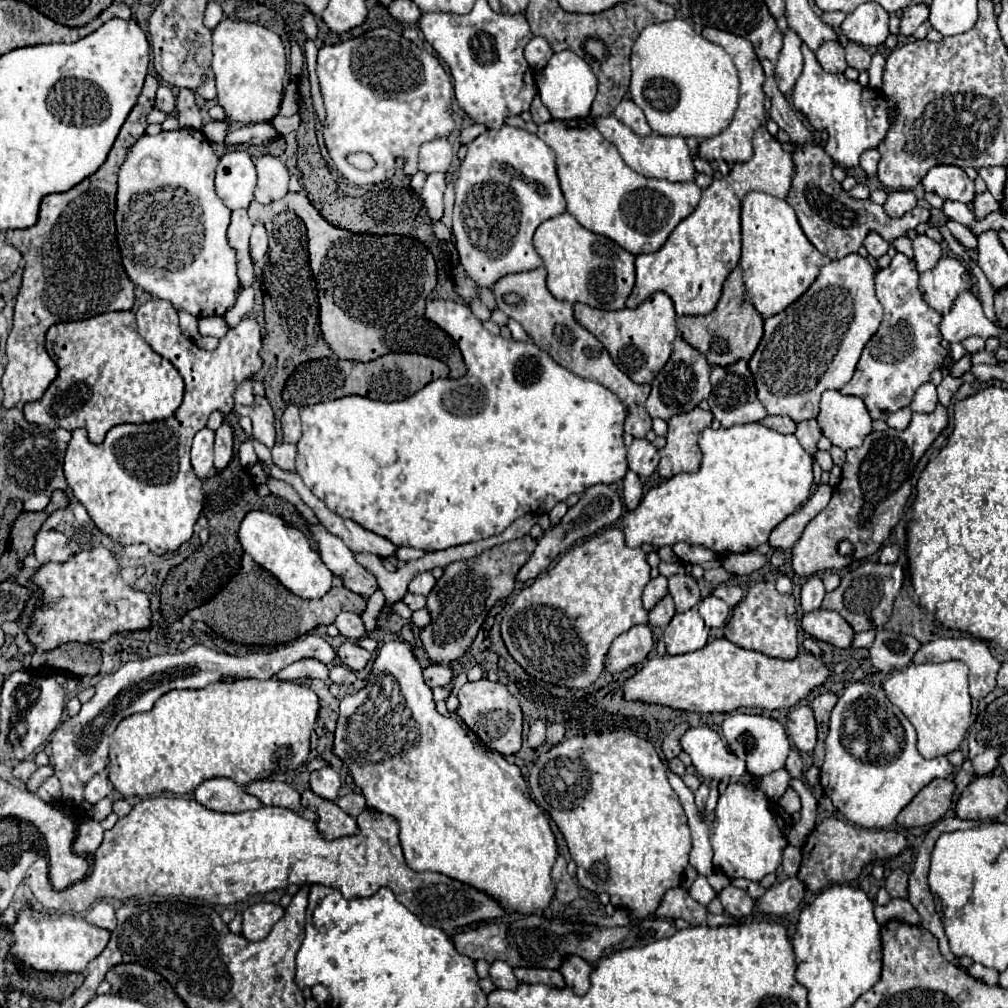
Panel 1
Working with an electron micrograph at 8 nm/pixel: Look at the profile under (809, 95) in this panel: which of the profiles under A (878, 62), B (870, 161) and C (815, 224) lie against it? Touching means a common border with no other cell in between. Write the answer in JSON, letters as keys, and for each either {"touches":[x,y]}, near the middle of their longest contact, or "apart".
{"A":{"touches":[873,89]},"B":{"touches":[865,151]},"C":{"touches":[828,154]}}

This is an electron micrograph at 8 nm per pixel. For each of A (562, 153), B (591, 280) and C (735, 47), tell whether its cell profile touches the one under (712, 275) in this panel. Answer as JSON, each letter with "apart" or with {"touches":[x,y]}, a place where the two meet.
{"A":{"touches":[673,228]},"B":{"touches":[634,281]},"C":{"touches":[752,147]}}

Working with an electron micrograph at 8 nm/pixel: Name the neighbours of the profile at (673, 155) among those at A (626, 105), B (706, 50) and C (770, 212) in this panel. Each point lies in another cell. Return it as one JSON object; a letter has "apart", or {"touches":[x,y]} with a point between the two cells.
{"A":{"touches":[630,128]},"B":{"touches":[668,136]},"C":"apart"}

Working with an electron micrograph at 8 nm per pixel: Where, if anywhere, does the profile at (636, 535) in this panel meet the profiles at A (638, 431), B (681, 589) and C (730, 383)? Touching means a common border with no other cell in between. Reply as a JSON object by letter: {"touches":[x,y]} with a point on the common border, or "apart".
{"A":"apart","B":"apart","C":{"touches":[740,424]}}

